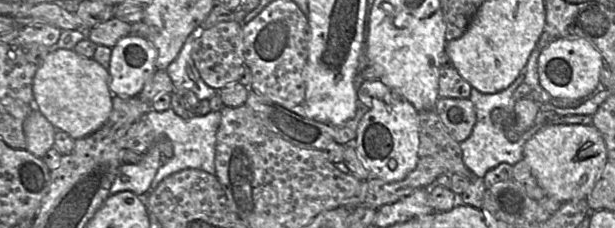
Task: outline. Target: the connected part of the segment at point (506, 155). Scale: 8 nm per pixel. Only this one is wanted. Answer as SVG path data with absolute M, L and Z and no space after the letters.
M526 66L521 71L517 79L508 88L495 94L484 94L474 88L471 89L469 100L473 103L475 108L476 123L470 136L460 143L460 148L465 166L479 178L483 178L489 170L501 163L508 163L514 166L517 162L522 160L524 146L527 141L544 125L546 125L534 124L529 130L522 133L517 142L510 142L505 136L505 130L492 122L491 113L496 108L504 109L513 115L515 104L513 93L518 86L524 82L525 76Z

